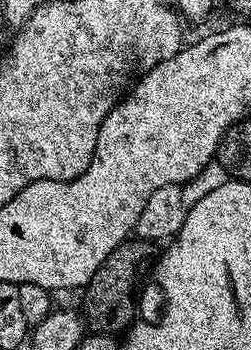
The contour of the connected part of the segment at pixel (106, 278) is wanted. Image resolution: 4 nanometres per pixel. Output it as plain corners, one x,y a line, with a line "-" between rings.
131,238
125,240
92,274
90,283
85,289
84,295
90,299
85,315
88,317
88,324
91,329
102,334
122,334
135,323
134,317
134,287
146,276
146,271
153,269
156,264
155,245
149,240

